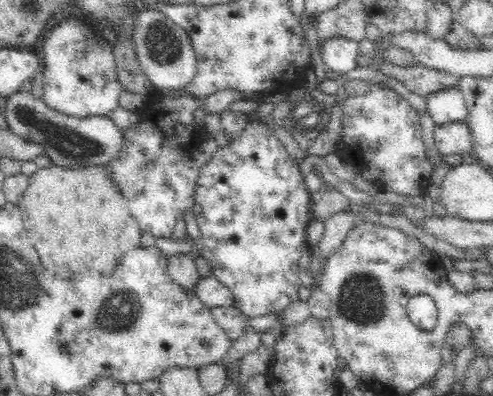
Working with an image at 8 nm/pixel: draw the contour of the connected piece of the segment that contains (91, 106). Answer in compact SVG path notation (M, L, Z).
M77 17L57 19L46 31L42 51L44 91L41 99L49 109L85 118L109 116L119 106L121 85L117 80L113 48L89 23Z

